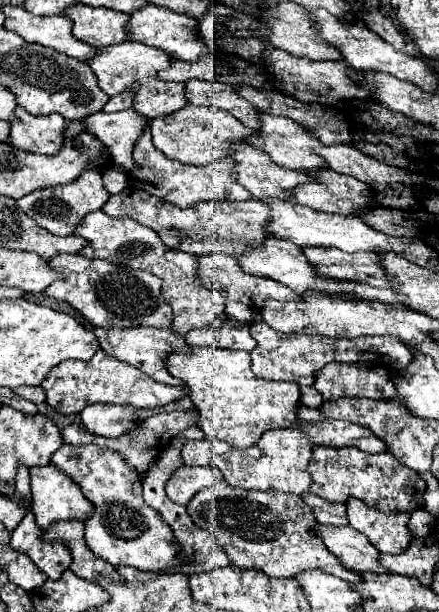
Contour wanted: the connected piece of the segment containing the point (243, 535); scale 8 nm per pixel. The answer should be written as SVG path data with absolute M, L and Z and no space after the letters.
M218 481L212 487L202 489L188 503L188 515L192 521L208 529L224 547L234 567L260 569L268 577L296 577L302 571L320 569L336 575L348 583L360 583L362 577L348 571L342 561L330 553L324 541L316 535L316 517L300 495L280 491L248 491L232 487L226 481Z

